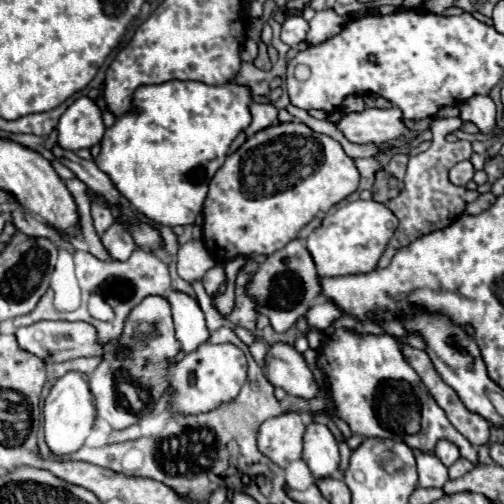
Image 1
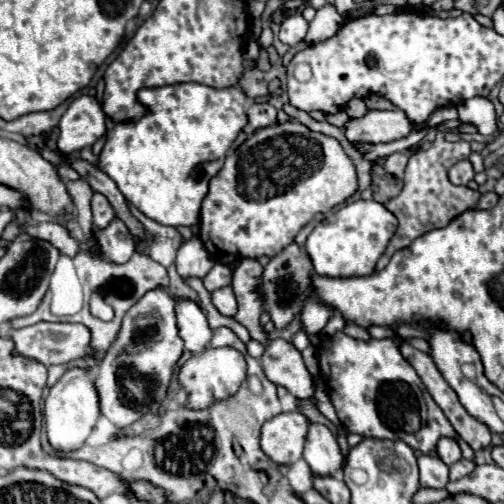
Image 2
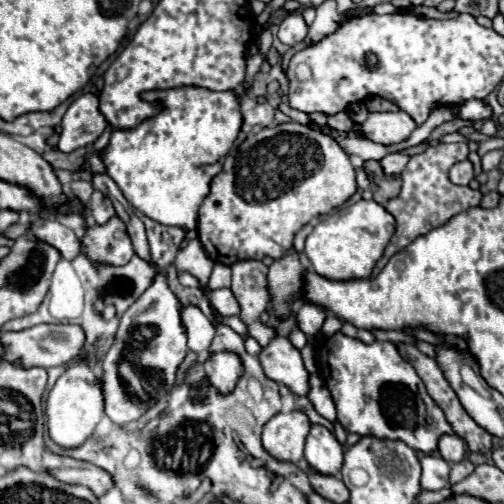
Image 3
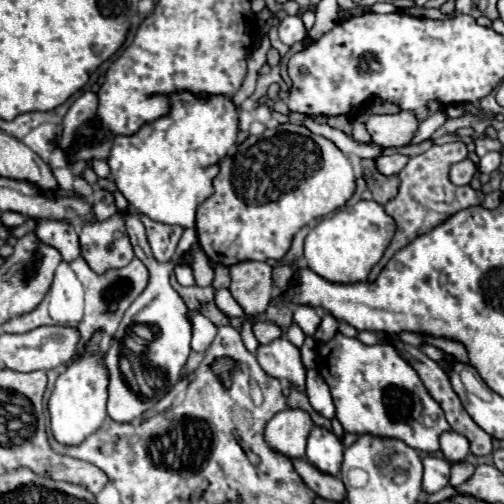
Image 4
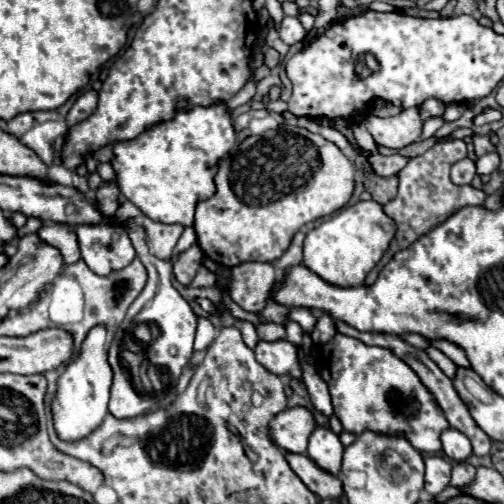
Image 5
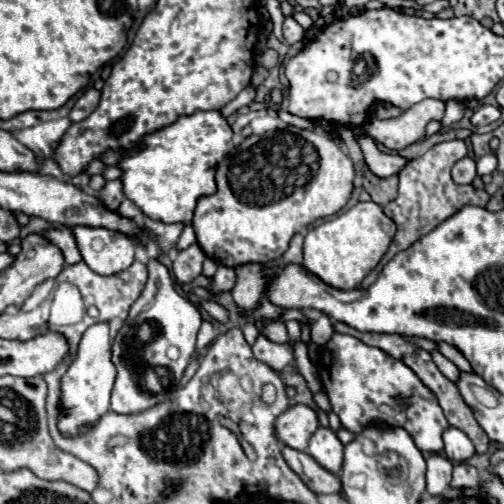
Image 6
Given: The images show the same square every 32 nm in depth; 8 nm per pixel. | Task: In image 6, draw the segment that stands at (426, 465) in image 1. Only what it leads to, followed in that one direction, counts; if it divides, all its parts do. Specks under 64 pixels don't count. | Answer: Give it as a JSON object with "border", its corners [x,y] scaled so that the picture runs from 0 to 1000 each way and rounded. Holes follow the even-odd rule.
{"border":[[[857,901],[849,913],[845,933],[845,976],[857,984],[873,984],[893,964],[897,948],[897,917],[873,901]]]}

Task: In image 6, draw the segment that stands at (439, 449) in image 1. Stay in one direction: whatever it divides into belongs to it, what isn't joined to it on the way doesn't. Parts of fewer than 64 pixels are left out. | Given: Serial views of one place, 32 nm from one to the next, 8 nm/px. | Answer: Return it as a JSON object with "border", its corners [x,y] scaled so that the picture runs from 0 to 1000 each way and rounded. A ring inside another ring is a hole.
{"border":[[[889,849],[877,861],[877,873],[881,873],[881,897],[897,917],[925,917],[944,901],[937,873],[909,849]]]}

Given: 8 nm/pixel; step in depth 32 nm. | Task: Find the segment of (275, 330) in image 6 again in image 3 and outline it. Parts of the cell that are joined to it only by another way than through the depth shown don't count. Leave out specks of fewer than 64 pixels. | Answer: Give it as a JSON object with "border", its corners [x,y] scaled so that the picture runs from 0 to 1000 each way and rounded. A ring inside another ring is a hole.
{"border":[[[476,516],[460,524],[460,579],[476,603],[476,635],[516,687],[528,687],[548,667],[544,651],[532,651],[514,635],[536,595],[528,540],[532,532],[516,516]]]}

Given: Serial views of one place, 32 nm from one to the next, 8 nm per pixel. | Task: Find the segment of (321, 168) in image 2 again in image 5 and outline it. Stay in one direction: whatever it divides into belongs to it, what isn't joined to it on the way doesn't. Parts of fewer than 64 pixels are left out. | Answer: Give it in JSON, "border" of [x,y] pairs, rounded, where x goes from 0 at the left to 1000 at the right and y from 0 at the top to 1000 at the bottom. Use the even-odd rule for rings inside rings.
{"border":[[[567,242],[548,258],[528,258],[520,270],[492,270],[476,282],[452,310],[444,310],[444,317],[437,317],[425,365],[425,393],[389,409],[385,456],[393,468],[393,488],[409,512],[421,512],[437,528],[460,532],[500,516],[552,516],[599,448],[683,413],[702,381],[702,329],[663,282]]]}

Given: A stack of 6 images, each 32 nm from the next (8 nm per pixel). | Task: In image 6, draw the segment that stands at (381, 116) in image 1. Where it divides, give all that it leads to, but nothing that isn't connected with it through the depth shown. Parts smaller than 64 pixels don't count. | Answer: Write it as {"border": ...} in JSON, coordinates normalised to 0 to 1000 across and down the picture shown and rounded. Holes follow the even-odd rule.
{"border":[[[849,194],[802,218],[790,234],[754,238],[738,230],[730,238],[730,266],[774,298],[798,298],[841,274],[845,246],[853,238],[877,238],[877,230],[881,230],[881,202]]]}

